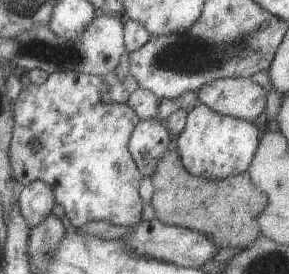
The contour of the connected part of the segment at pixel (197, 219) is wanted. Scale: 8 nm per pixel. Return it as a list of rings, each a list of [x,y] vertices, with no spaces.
[[[170,146],[157,162],[150,179],[154,188],[150,206],[154,217],[163,224],[177,225],[207,235],[216,249],[226,246],[242,249],[259,236],[256,220],[263,206],[267,206],[267,198],[258,188],[255,190],[246,171],[219,180],[203,180],[191,176],[183,168],[176,149]]]

